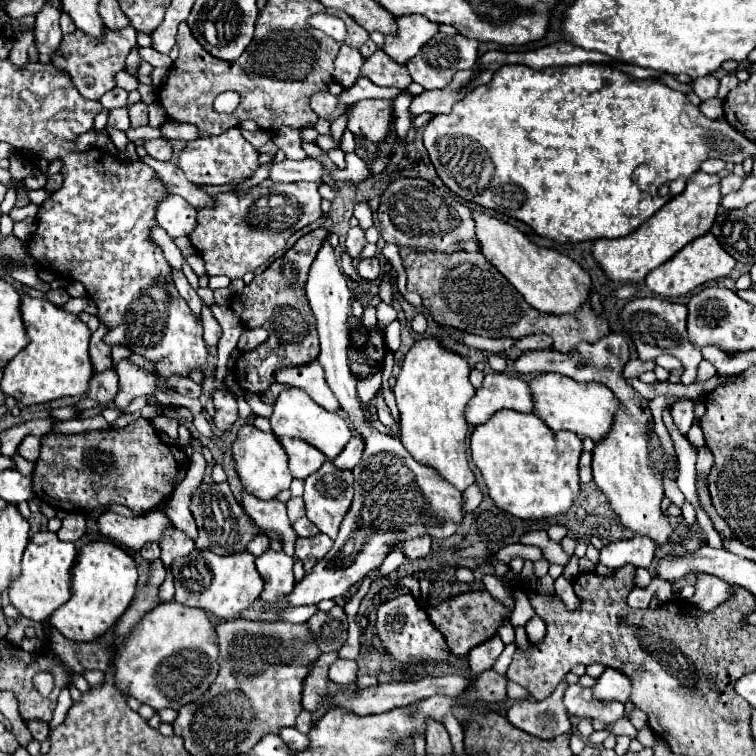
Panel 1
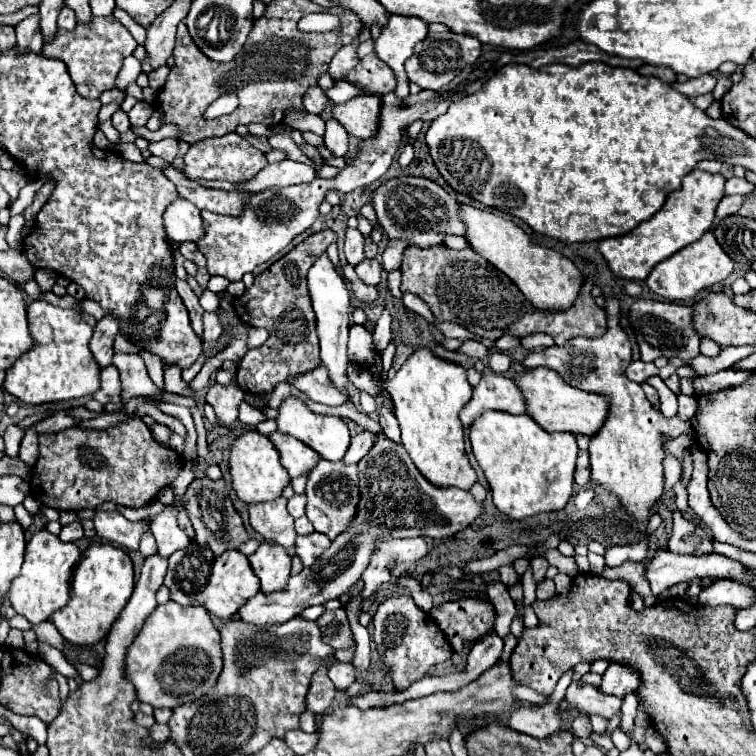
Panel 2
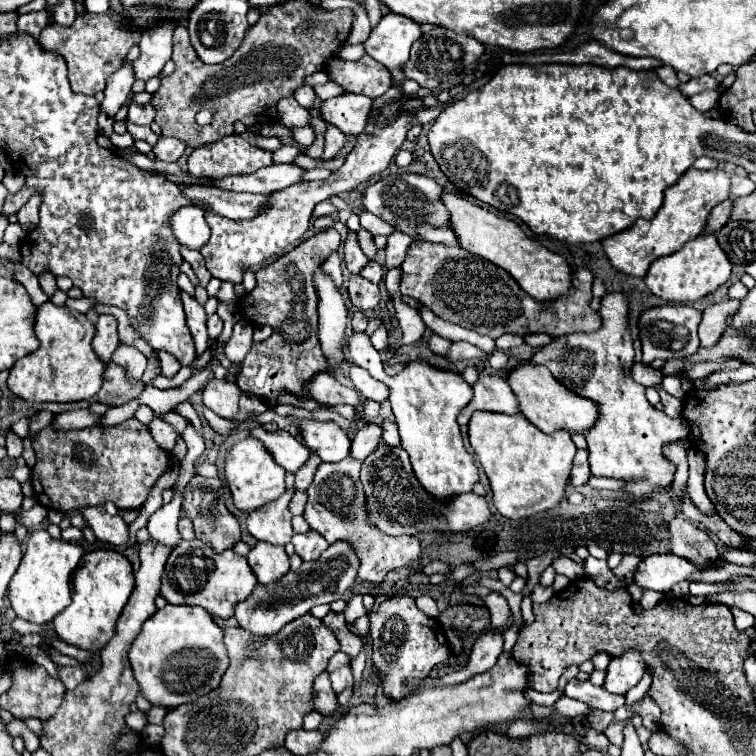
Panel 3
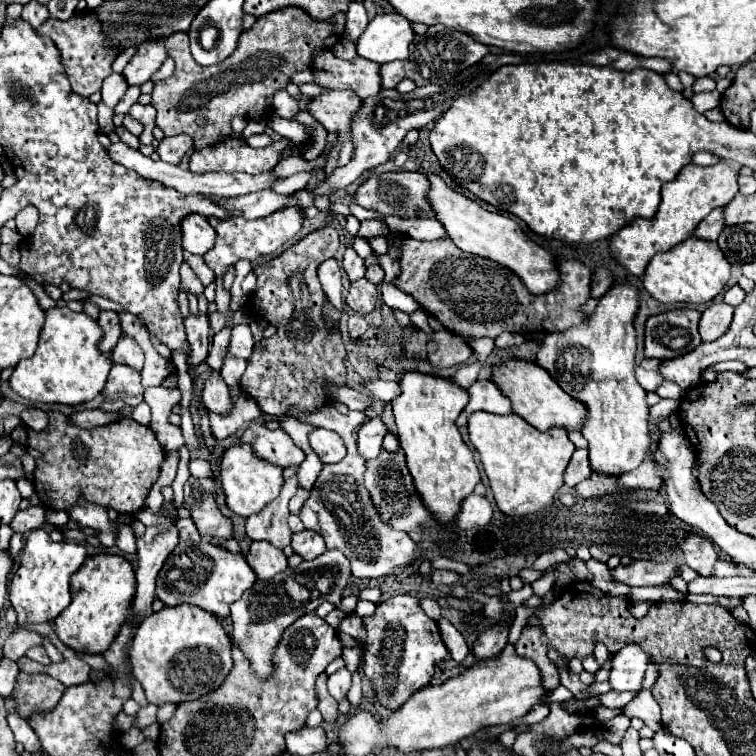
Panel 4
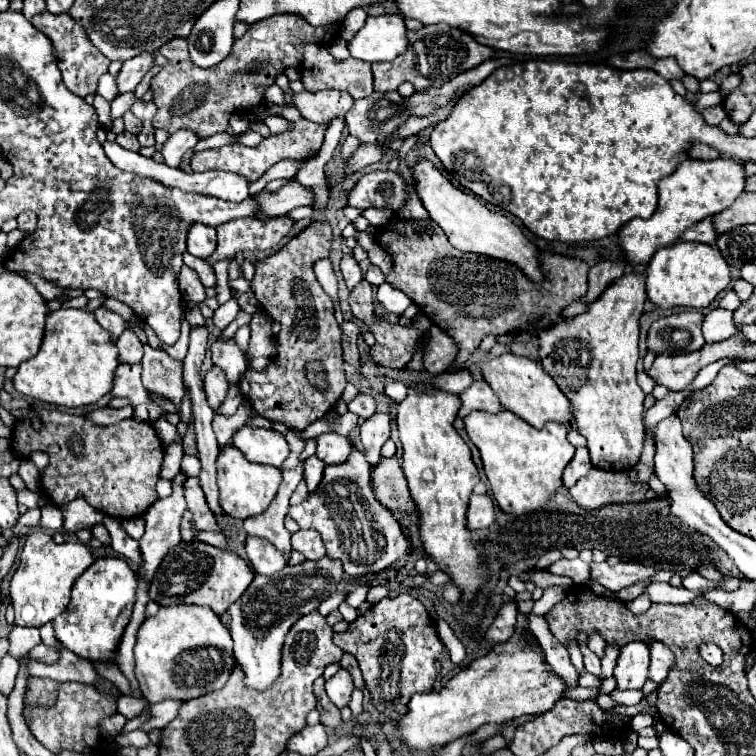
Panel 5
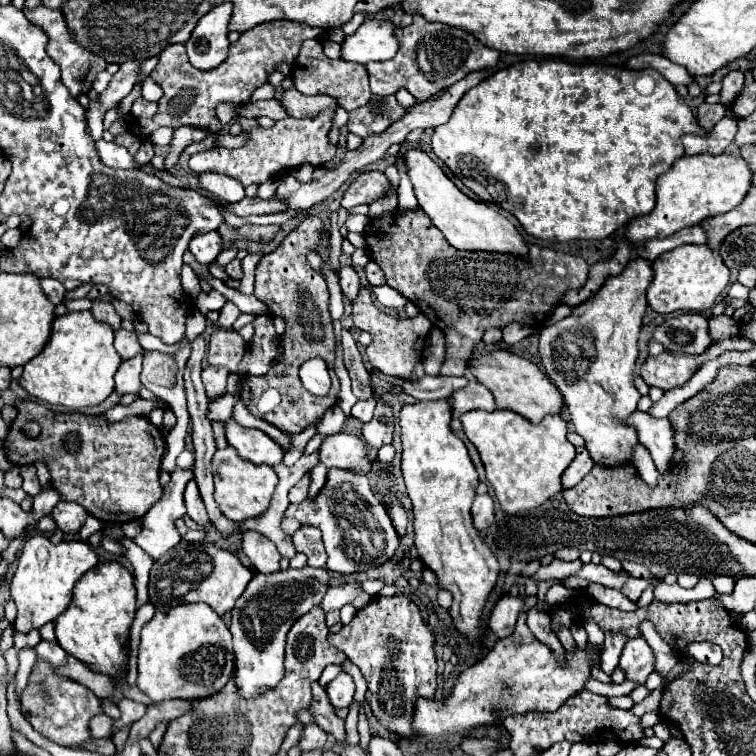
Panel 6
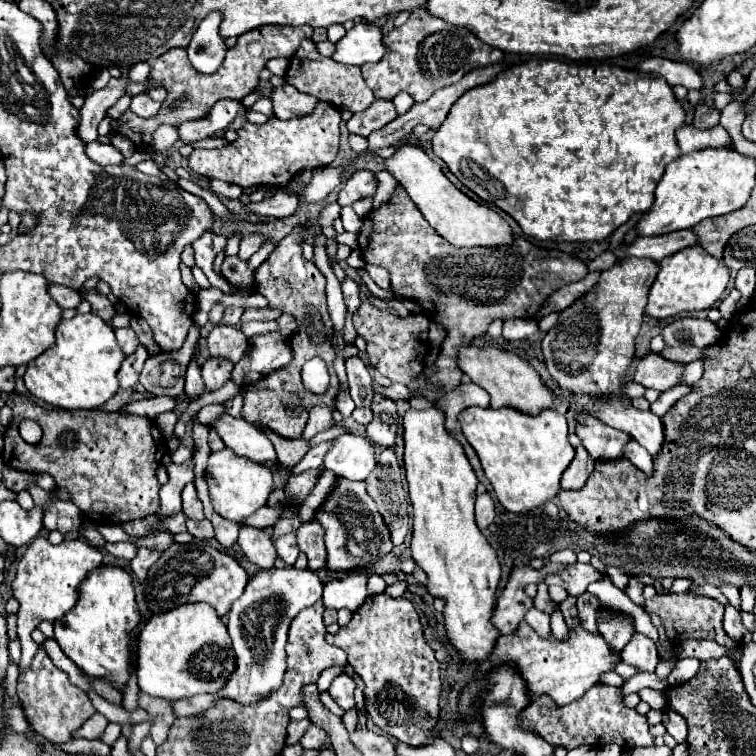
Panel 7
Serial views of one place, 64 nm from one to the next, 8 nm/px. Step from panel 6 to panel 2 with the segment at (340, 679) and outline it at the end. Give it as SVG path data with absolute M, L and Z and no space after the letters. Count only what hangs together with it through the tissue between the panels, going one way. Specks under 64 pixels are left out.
M336 662L336 664L330 666L328 676L330 676L330 680L334 682L336 690L346 690L346 688L356 680L356 670L354 670L352 664Z

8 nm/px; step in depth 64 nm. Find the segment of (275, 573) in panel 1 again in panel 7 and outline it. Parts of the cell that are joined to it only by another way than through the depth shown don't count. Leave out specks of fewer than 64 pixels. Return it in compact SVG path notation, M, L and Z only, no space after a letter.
M242 526L240 536L238 536L238 544L252 564L256 564L262 570L274 568L274 560L278 554L276 554L276 548L272 544L270 530Z

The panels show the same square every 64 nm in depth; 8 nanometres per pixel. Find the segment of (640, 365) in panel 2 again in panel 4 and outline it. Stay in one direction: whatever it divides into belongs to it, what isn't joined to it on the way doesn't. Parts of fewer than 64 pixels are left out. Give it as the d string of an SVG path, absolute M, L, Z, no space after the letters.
M636 366L636 380L644 386L646 392L654 392L662 384L662 376L658 372L648 372L642 366Z

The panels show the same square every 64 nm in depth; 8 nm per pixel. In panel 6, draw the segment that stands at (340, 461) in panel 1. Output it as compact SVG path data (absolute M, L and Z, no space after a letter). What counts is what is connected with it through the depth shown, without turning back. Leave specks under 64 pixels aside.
M378 400L376 410L374 410L374 418L368 424L364 424L362 436L370 448L378 450L384 444L392 444L392 434L394 434L392 408L386 400Z

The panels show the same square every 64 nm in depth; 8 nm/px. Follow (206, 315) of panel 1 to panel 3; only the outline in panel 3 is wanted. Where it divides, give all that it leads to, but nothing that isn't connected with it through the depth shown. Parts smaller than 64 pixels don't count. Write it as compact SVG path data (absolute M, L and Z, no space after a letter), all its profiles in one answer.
M212 314L212 316L208 316L206 324L208 324L210 340L216 340L220 336L220 332L222 332L222 318L218 314Z

